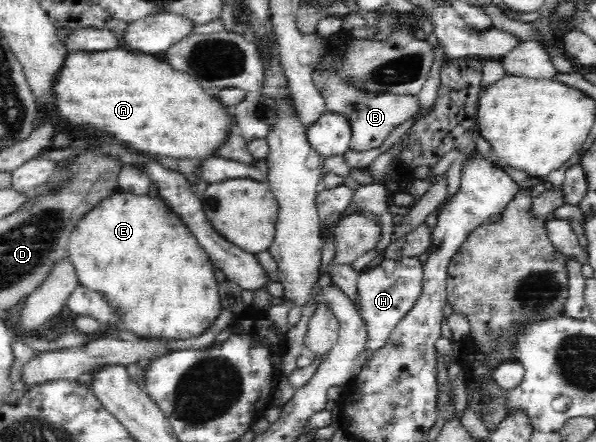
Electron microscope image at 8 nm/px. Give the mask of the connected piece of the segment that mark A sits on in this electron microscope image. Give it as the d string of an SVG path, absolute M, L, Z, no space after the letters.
M121 46L100 52L69 52L66 64L56 82L56 116L74 127L90 126L98 132L121 140L126 145L164 158L176 160L207 160L230 140L236 129L235 116L218 99L216 91L209 92L192 75L174 69L159 56L134 53Z

